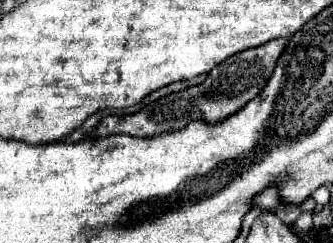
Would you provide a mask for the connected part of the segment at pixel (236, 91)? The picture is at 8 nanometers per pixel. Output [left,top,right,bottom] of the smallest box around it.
[93,39,285,137]

